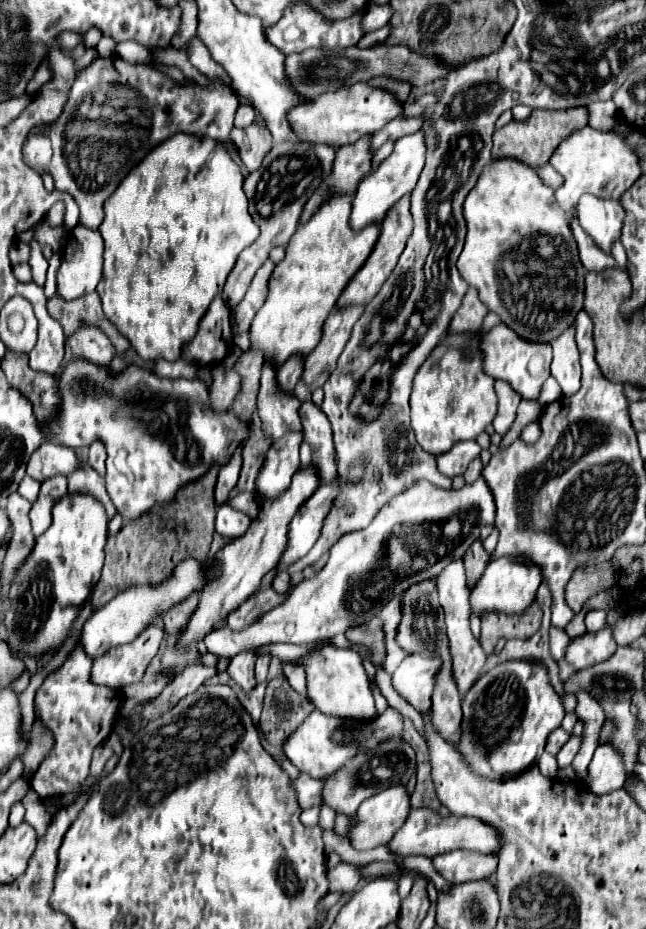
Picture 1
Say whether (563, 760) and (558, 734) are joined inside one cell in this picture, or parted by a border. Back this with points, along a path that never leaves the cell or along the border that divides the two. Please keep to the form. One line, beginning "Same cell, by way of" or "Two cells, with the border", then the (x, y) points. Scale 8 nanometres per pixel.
Two cells, with the border (556, 757), (556, 754), (558, 754), (558, 752), (564, 747), (564, 744), (566, 744), (566, 742), (568, 742), (568, 740), (571, 738), (571, 735)

